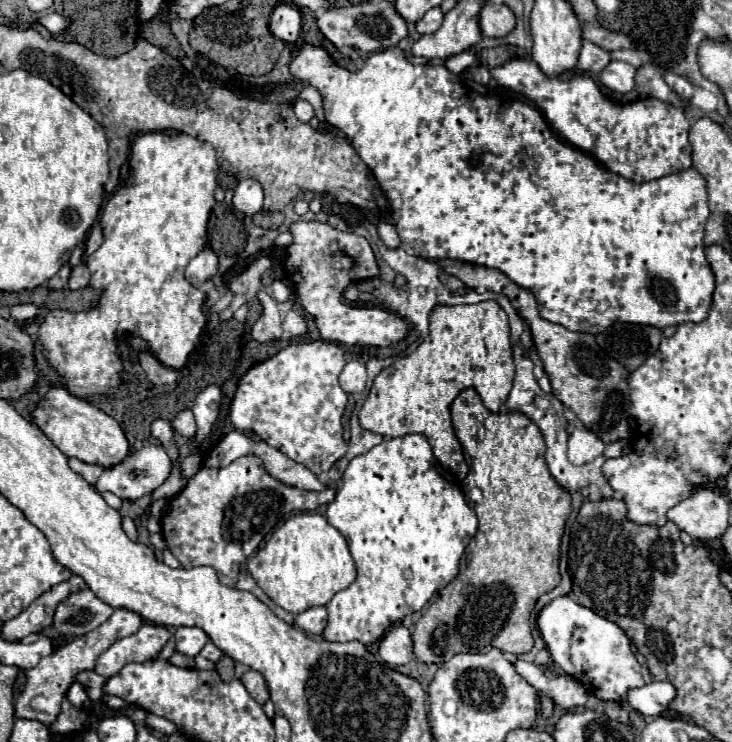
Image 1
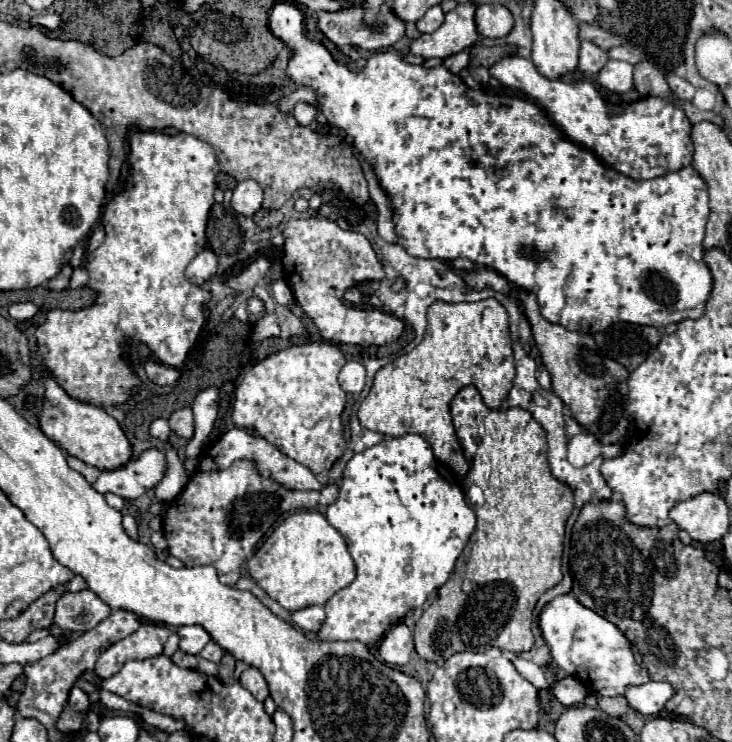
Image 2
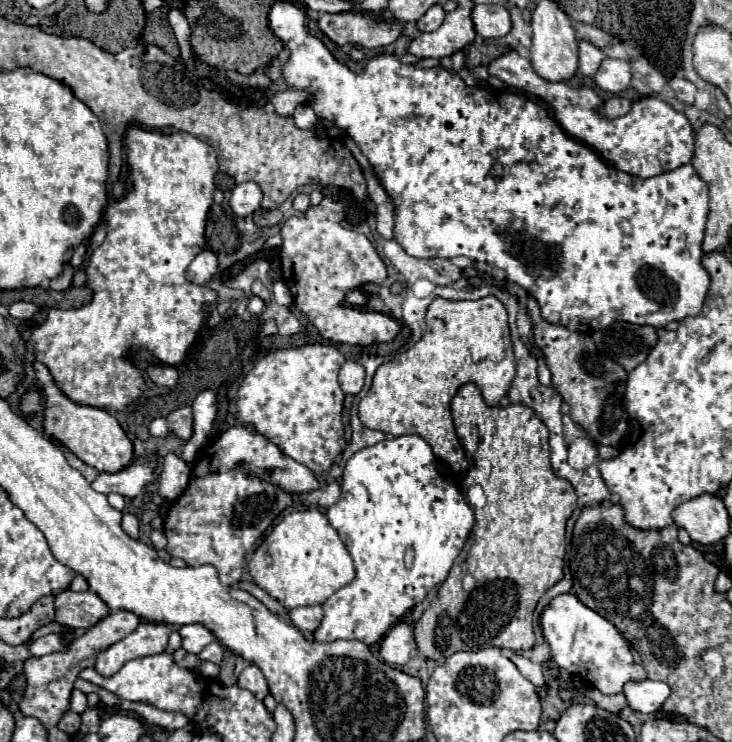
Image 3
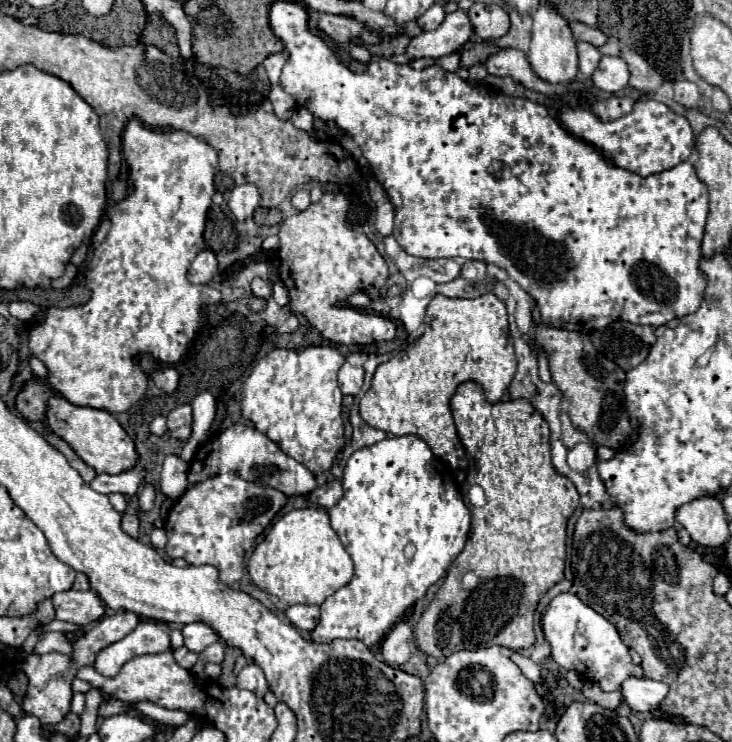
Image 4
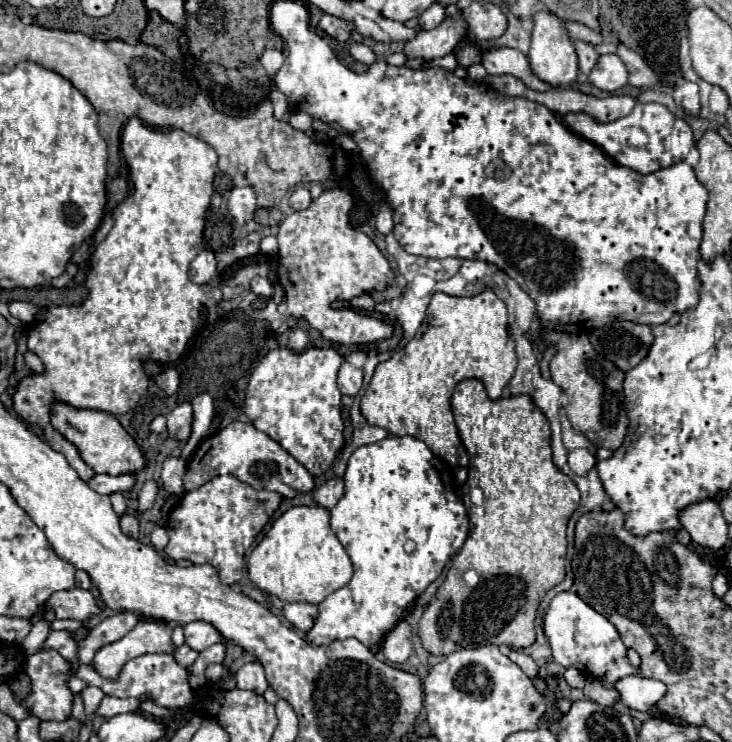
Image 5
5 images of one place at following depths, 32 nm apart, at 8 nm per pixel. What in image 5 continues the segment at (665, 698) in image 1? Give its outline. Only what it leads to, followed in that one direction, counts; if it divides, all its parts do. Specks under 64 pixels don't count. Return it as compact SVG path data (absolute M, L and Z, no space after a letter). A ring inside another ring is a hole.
M626 676L616 684L616 690L620 692L620 700L628 708L646 712L654 708L658 700L666 694L666 684L642 676Z

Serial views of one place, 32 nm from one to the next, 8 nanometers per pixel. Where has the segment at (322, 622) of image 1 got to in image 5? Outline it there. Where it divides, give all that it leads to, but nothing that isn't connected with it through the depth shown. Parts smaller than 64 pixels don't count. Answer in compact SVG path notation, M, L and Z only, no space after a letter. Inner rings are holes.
M292 602L284 606L284 616L294 628L308 632L308 628L312 628L312 624L316 622L318 606L308 604L308 602Z

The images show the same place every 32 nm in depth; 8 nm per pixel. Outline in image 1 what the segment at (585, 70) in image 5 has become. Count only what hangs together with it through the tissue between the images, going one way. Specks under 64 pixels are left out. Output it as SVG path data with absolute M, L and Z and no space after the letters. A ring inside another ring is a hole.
M584 40L576 68L584 74L600 74L610 64L610 60L612 58L610 58L608 50Z

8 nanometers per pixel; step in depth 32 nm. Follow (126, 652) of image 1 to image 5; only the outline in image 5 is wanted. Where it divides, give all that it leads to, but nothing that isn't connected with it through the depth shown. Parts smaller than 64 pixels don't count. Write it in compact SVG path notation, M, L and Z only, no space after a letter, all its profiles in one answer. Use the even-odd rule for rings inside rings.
M140 620L134 630L130 630L124 638L100 648L94 656L94 670L104 676L114 680L122 666L142 654L158 652L158 654L172 654L174 644L172 644L172 626L166 622L154 622L154 620Z

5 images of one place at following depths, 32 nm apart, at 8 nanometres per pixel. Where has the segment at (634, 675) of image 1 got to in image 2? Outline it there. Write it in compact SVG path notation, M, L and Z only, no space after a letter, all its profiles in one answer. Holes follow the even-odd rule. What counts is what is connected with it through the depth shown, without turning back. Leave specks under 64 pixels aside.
M568 594L558 596L550 604L546 604L540 614L540 630L546 644L550 646L552 660L562 670L566 670L566 674L584 682L584 686L592 694L604 698L624 696L628 686L640 686L650 682L648 670L644 668L642 672L642 668L636 664L630 642L620 632L620 628L616 628L616 624L608 622L596 612L588 610Z

